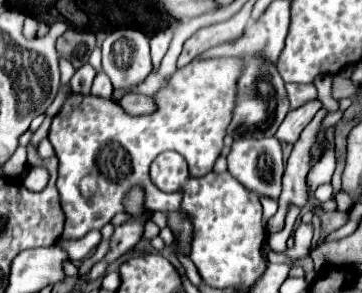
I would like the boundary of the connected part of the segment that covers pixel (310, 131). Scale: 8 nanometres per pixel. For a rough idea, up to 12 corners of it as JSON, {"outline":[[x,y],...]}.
{"outline":[[321,109],[293,145],[283,175],[279,209],[267,223],[271,233],[283,229],[291,205],[307,203],[309,149],[315,143]]}

